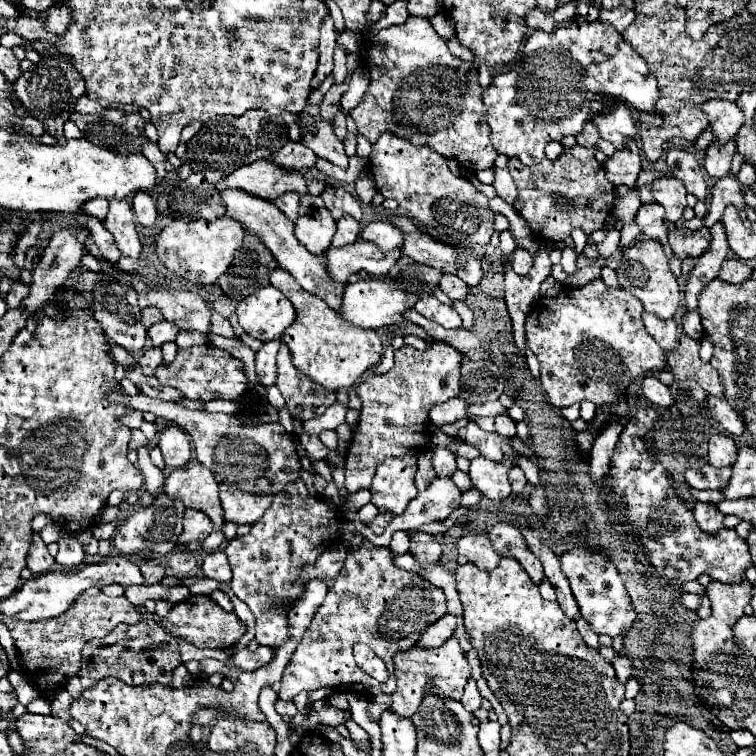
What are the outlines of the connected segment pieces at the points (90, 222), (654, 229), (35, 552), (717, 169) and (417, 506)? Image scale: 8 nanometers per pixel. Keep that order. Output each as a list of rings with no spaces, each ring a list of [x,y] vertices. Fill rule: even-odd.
[[[79,213],[79,217],[75,219],[75,223],[87,227],[91,231],[91,237],[93,241],[99,245],[103,257],[111,263],[117,263],[123,255],[119,251],[119,247],[115,245],[115,239],[111,237],[111,233],[107,233],[107,229],[103,227],[103,223],[99,219],[93,219],[91,215],[85,215],[85,213]]]
[[[659,203],[641,205],[635,217],[635,223],[643,231],[645,237],[653,237],[661,243],[667,241],[667,227],[665,227],[665,213]]]
[[[35,535],[35,545],[31,545],[31,555],[27,557],[27,567],[35,573],[35,575],[43,575],[47,571],[53,569],[55,559],[51,557],[47,545],[41,541],[39,535]]]
[[[717,139],[711,141],[711,145],[705,151],[705,169],[711,177],[721,179],[729,173],[731,169],[731,159],[735,155],[735,139],[727,143],[719,143]]]
[[[433,479],[429,487],[419,493],[405,509],[403,515],[393,517],[393,521],[387,525],[385,533],[391,537],[391,533],[405,529],[413,531],[421,525],[445,521],[457,507],[461,505],[461,491],[451,479]]]

